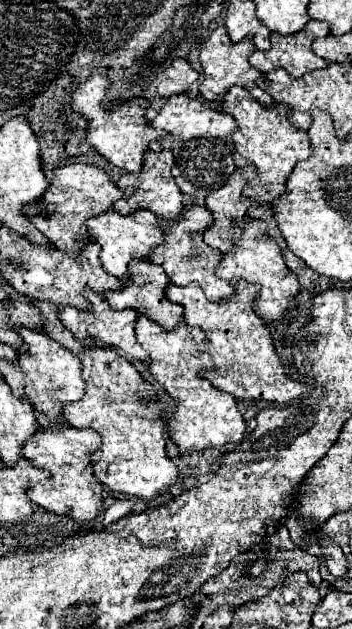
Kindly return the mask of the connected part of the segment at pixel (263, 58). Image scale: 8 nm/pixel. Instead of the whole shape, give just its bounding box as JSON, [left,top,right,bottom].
[250,21,328,77]

